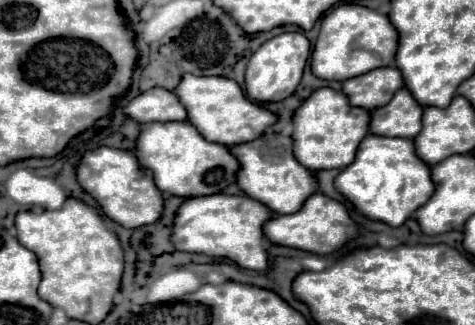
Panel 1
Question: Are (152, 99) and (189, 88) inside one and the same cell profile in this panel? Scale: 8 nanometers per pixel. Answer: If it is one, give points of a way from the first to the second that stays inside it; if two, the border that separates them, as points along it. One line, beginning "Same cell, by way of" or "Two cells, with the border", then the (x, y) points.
Two cells, with the border (174, 91), (179, 100), (181, 100), (181, 104), (187, 109), (188, 121)

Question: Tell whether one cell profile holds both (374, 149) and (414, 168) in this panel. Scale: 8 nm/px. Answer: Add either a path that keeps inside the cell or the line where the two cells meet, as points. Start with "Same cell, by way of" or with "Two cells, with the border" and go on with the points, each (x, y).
Same cell, by way of (412, 159)

